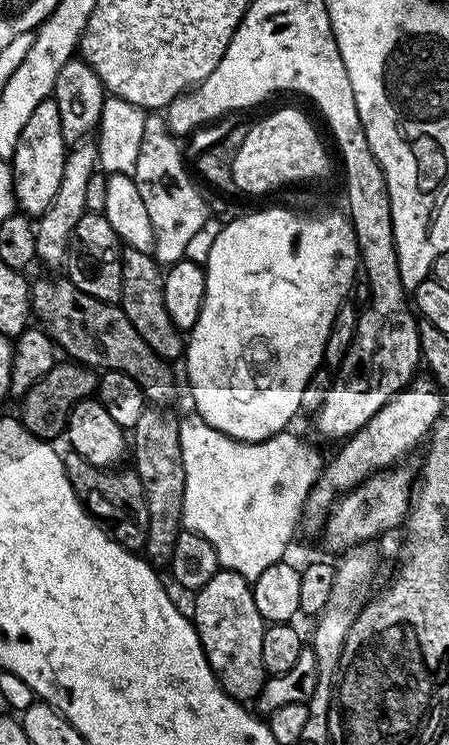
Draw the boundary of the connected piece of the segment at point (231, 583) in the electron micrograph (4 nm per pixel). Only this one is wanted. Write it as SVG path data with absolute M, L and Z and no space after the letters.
M221 570L194 594L190 619L204 647L210 670L218 678L222 690L241 702L255 701L266 679L262 666L262 634L266 622L258 614L252 585L242 574Z

